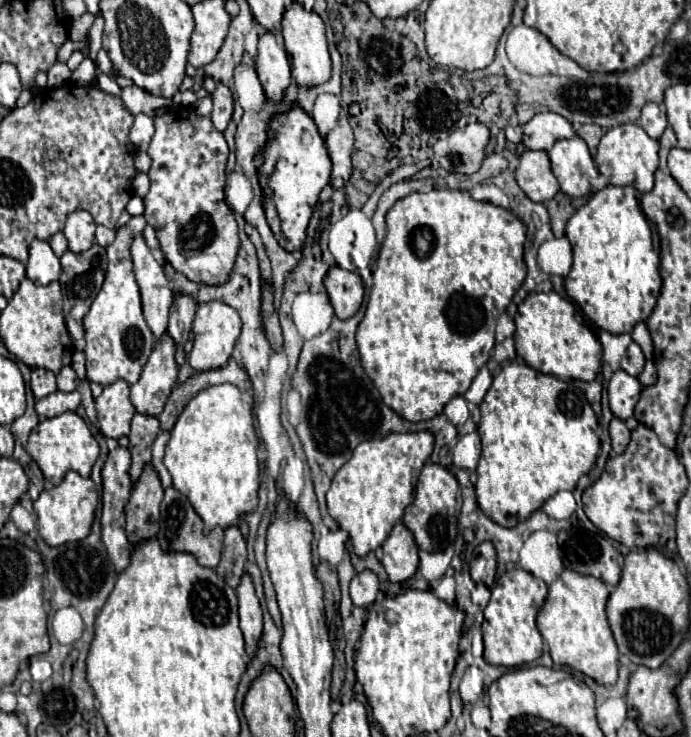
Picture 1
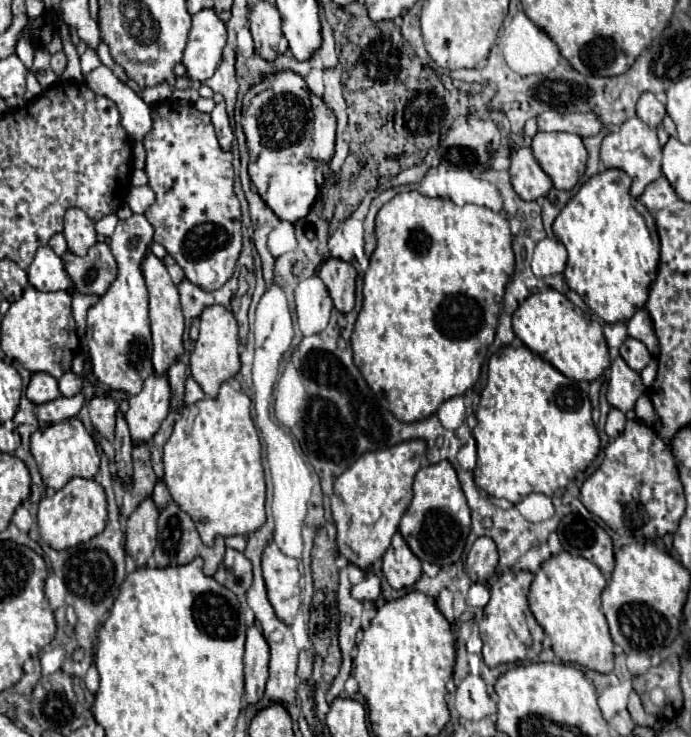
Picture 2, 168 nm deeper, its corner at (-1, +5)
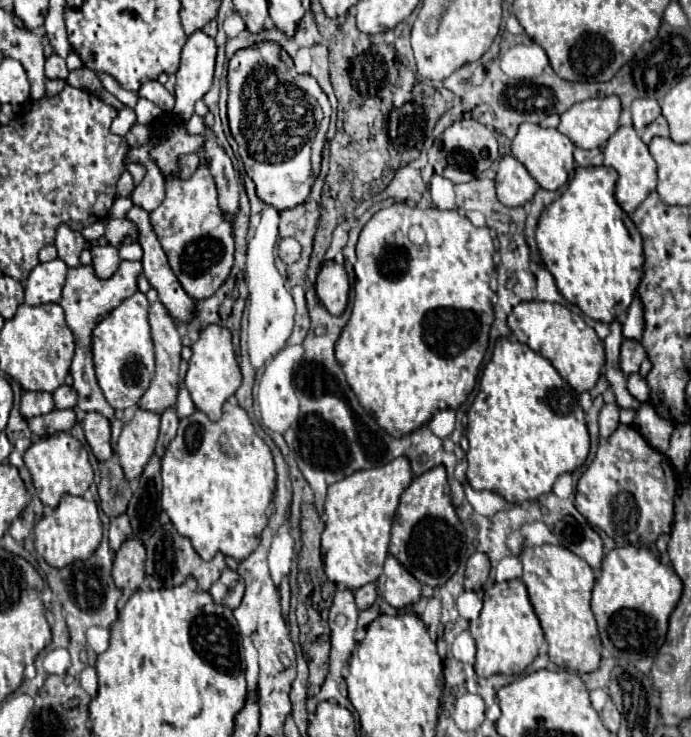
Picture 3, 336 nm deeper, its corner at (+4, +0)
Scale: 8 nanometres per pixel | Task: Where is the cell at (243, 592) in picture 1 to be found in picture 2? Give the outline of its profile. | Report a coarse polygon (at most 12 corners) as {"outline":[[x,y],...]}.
{"outline":[[257,622],[247,628],[245,694],[255,704],[265,690],[269,646]]}

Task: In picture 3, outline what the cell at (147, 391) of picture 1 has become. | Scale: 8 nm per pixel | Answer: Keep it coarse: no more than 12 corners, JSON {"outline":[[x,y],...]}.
{"outline":[[136,409],[116,453],[130,483],[142,475],[160,417]]}

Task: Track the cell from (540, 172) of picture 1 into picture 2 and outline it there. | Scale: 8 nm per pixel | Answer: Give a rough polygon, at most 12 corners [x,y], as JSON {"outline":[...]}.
{"outline":[[531,148],[511,154],[509,174],[523,200],[553,188]]}

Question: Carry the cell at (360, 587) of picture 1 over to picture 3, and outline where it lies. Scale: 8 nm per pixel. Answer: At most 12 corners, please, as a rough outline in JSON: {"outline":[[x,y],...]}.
{"outline":[[368,583],[354,593],[356,607],[368,609],[376,601],[376,585]]}

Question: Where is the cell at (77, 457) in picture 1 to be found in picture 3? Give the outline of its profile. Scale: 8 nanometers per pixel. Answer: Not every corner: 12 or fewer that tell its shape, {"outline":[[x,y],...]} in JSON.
{"outline":[[70,433],[24,453],[40,501],[84,495],[94,479],[88,451]]}

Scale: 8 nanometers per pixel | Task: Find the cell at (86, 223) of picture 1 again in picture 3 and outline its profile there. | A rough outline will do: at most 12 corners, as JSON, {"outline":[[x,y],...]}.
{"outline":[[60,225],[56,233],[58,257],[68,267],[80,265],[84,237]]}

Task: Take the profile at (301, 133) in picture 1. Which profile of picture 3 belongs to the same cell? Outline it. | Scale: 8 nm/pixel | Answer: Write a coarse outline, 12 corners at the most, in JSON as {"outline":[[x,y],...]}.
{"outline":[[274,41],[230,59],[230,131],[264,203],[314,181],[330,117],[312,75]]}

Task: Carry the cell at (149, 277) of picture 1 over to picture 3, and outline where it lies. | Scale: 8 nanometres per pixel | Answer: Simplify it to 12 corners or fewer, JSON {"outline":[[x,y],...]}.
{"outline":[[148,291],[156,375],[138,407],[162,415],[176,405],[182,341]]}

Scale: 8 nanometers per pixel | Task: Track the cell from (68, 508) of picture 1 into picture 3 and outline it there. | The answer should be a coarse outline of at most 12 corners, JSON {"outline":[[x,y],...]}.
{"outline":[[64,495],[36,523],[36,551],[50,567],[98,549],[98,505]]}

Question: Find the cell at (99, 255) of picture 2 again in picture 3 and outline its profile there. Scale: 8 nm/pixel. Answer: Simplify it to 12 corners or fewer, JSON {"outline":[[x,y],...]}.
{"outline":[[94,245],[92,265],[102,279],[112,277],[120,265],[118,249]]}

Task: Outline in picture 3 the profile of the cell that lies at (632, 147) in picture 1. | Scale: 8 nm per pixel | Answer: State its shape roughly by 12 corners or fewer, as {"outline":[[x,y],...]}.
{"outline":[[634,127],[604,145],[624,213],[656,189],[656,161]]}

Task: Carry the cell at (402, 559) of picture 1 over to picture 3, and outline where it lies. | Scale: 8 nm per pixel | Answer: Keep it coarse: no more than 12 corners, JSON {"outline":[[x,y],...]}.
{"outline":[[392,555],[378,577],[394,609],[414,605],[422,585]]}

